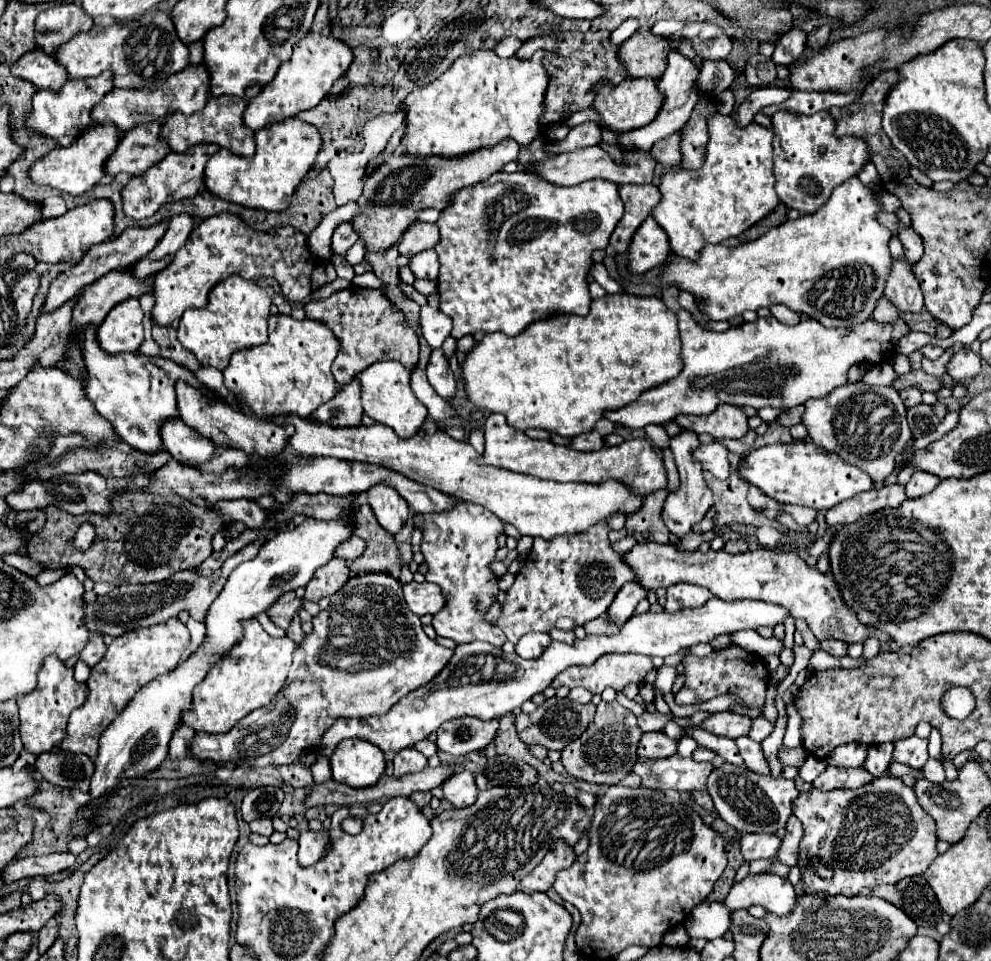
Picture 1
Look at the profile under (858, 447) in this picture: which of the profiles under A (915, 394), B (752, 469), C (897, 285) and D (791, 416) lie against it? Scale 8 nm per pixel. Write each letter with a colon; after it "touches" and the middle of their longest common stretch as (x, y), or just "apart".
A: touches (902, 400)
B: touches (845, 461)
C: apart
D: touches (803, 412)

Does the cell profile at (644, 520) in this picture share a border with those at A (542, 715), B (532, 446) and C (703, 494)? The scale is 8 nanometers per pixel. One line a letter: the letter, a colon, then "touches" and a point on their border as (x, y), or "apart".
A: apart
B: touches (654, 492)
C: touches (662, 515)

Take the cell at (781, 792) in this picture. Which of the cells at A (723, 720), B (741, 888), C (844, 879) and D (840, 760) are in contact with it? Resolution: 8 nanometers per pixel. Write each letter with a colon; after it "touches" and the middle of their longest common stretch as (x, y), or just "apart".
A: apart
B: apart
C: touches (793, 803)
D: apart

